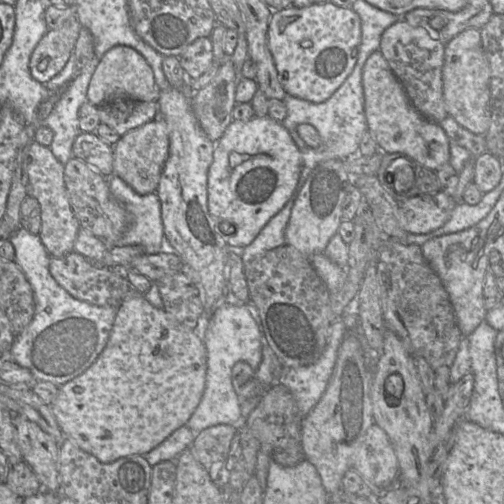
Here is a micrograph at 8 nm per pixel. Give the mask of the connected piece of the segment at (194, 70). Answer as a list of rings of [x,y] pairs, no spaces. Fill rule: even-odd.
[[[210,37],[196,39],[178,58],[188,79],[199,78],[214,62]]]

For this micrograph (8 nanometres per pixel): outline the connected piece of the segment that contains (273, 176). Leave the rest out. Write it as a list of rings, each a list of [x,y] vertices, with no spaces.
[[[253,116],[245,121],[232,120],[215,145],[207,183],[209,213],[235,228],[233,234],[221,235],[230,249],[244,249],[251,244],[266,223],[285,206],[297,185],[300,170],[300,148],[281,122],[269,116]]]

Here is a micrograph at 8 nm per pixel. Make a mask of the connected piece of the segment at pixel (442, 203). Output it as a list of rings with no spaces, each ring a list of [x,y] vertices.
[[[442,190],[400,202],[399,223],[409,234],[427,234],[443,226],[457,202]]]

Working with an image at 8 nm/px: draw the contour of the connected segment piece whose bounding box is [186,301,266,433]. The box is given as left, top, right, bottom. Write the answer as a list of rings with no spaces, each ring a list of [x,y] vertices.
[[[222,303],[210,316],[204,332],[207,351],[207,371],[203,396],[194,413],[187,422],[193,433],[219,424],[239,427],[243,420],[241,404],[232,383],[232,369],[239,361],[244,361],[256,372],[262,361],[263,340],[260,318],[251,303]]]

